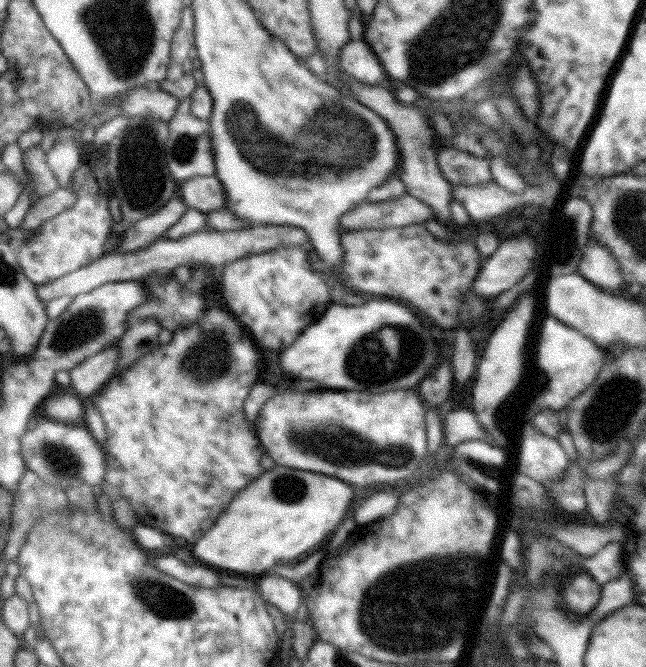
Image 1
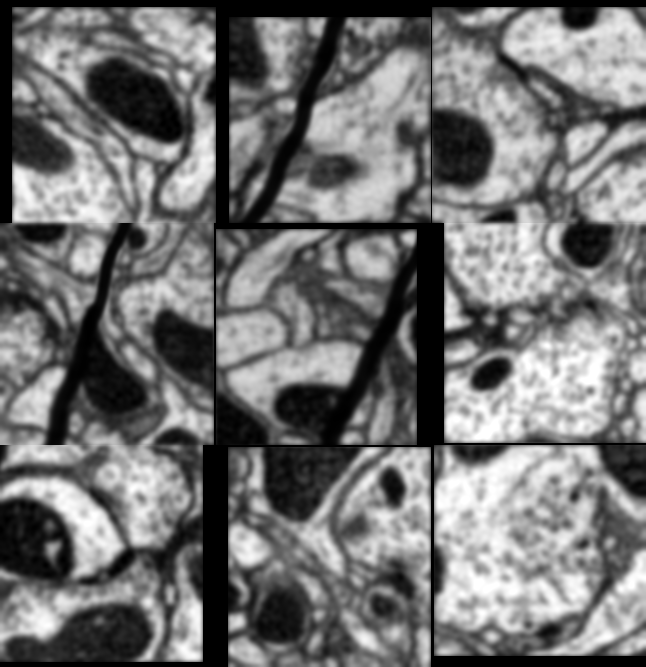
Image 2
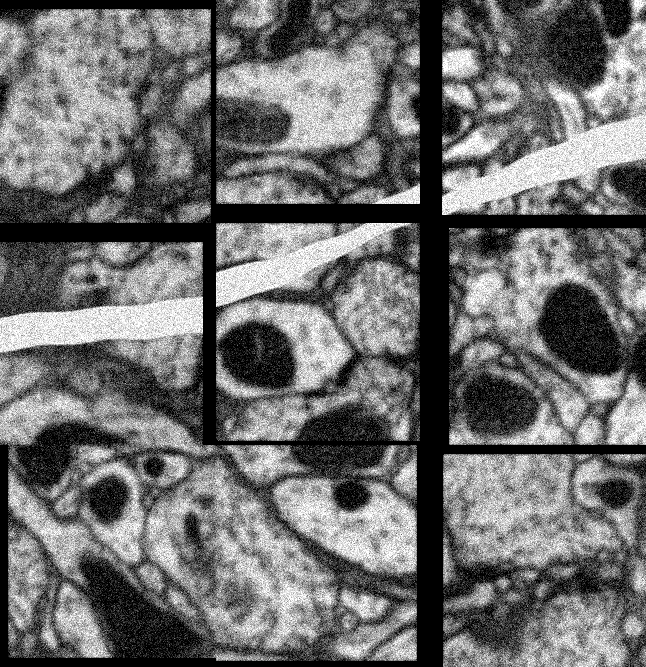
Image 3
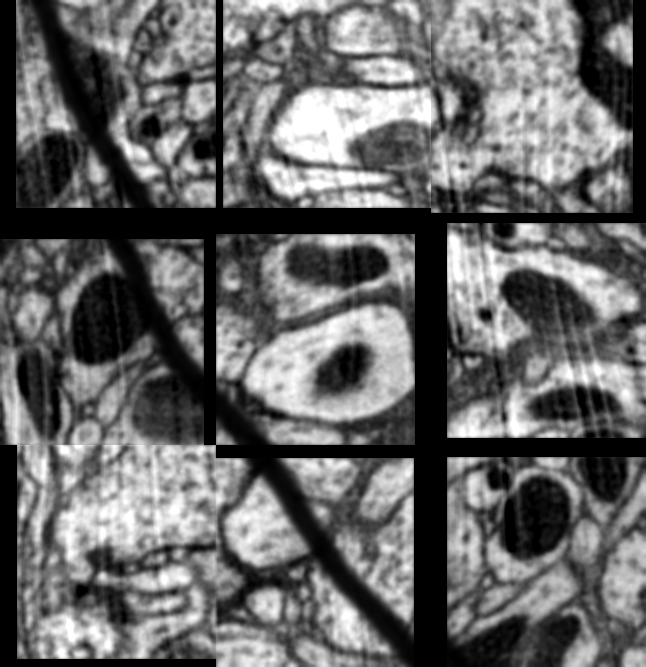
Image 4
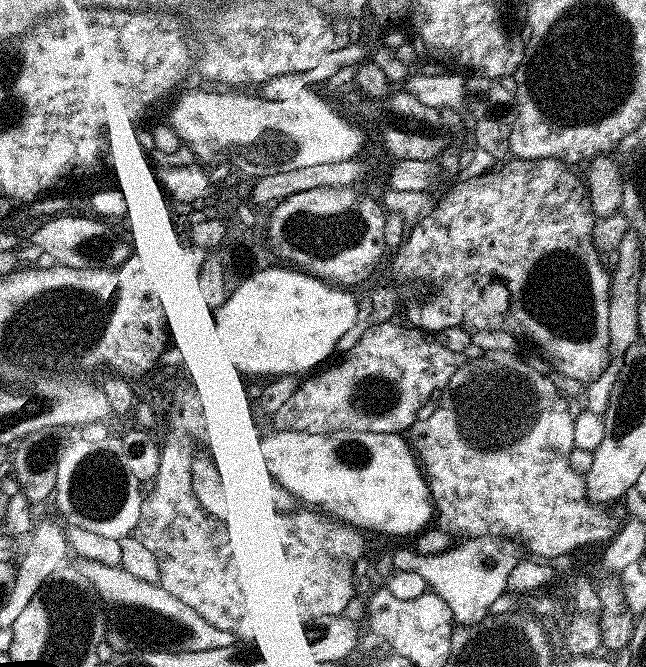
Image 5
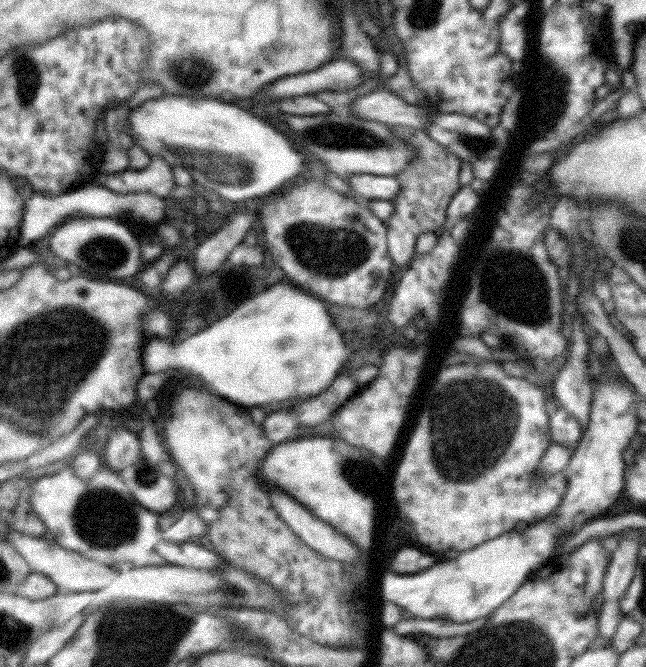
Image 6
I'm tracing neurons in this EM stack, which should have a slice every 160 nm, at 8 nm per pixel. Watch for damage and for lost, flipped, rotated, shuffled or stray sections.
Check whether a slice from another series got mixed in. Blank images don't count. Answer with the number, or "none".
none

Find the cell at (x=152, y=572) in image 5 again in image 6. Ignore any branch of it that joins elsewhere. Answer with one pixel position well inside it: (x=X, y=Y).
(x=191, y=555)

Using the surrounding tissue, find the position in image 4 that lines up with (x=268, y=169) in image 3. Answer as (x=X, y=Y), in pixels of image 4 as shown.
(x=364, y=189)

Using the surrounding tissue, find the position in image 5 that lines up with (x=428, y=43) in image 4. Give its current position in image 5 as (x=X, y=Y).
(x=224, y=64)

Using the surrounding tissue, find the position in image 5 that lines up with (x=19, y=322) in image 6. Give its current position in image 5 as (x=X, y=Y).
(x=11, y=317)

